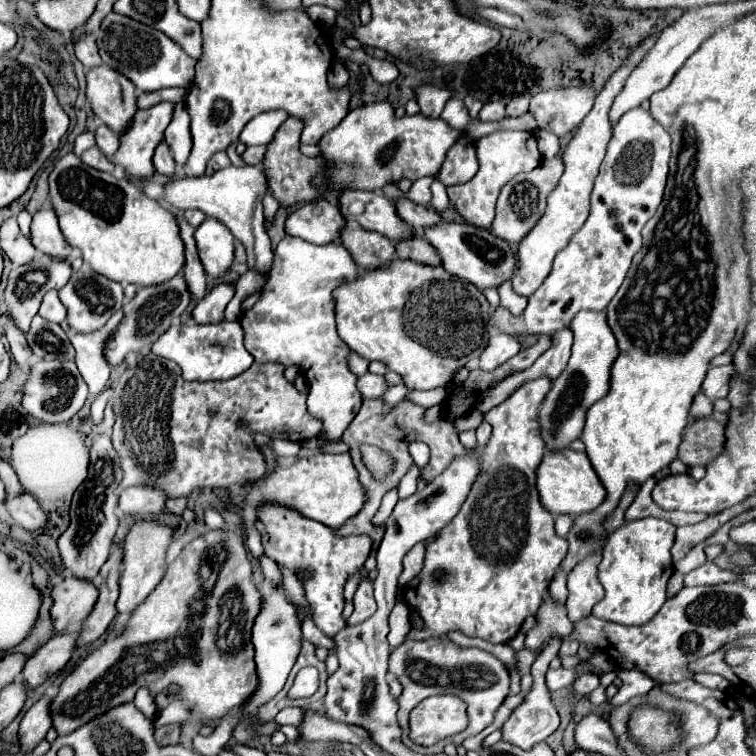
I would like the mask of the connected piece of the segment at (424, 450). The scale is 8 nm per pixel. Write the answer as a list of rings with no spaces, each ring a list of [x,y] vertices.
[[[413,442],[413,444],[409,446],[409,452],[411,452],[411,456],[413,456],[413,460],[415,460],[415,464],[417,464],[419,468],[423,468],[423,466],[427,464],[429,448],[427,448],[425,442]]]

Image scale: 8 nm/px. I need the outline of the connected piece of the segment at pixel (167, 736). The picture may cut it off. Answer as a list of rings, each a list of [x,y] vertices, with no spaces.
[[[165,724],[159,726],[155,732],[155,738],[159,744],[179,744],[181,738],[181,724]]]

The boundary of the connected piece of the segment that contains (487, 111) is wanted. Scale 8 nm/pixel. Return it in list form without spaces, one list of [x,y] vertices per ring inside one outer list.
[[[489,102],[481,108],[479,112],[479,120],[487,122],[487,120],[501,120],[505,118],[505,106],[501,102]]]

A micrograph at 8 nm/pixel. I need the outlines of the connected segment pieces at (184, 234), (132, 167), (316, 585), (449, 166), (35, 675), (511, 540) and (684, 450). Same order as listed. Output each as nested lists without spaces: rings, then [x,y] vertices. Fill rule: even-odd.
[[[179,216],[179,230],[181,230],[181,240],[185,244],[183,274],[185,274],[189,292],[193,294],[193,300],[201,300],[205,296],[207,284],[205,284],[205,270],[203,270],[203,264],[199,260],[195,238],[193,238],[195,228],[191,228],[191,224],[187,224],[187,220],[183,220],[183,216]]]
[[[159,102],[147,110],[137,110],[132,126],[121,136],[121,146],[113,162],[121,166],[133,180],[149,178],[153,174],[153,150],[163,140],[171,114],[171,102]]]
[[[269,506],[269,508],[259,510],[255,526],[261,534],[261,542],[269,558],[273,558],[277,564],[287,566],[289,570],[309,568],[313,572],[311,578],[303,582],[305,596],[313,608],[313,620],[317,628],[325,632],[329,638],[333,638],[335,632],[347,626],[343,618],[345,580],[353,572],[359,572],[359,568],[365,564],[371,552],[373,540],[369,536],[337,538],[328,526],[303,518],[299,512],[283,508],[283,506]]]
[[[469,136],[459,138],[459,142],[447,152],[447,158],[439,170],[439,180],[445,186],[463,184],[477,174],[477,156],[475,156],[475,140]]]
[[[73,630],[71,634],[57,634],[47,644],[43,644],[33,658],[27,660],[23,676],[29,688],[43,684],[51,674],[59,672],[71,660],[75,652],[75,640],[79,640],[79,630]]]
[[[537,378],[537,380],[525,382],[525,384],[523,384],[521,388],[517,388],[517,390],[515,390],[515,392],[513,392],[513,394],[511,394],[503,404],[499,404],[499,406],[491,408],[489,412],[485,412],[485,420],[493,426],[491,440],[489,440],[489,444],[487,444],[485,450],[483,450],[485,472],[479,474],[479,478],[477,478],[477,482],[473,484],[473,488],[471,488],[471,492],[469,492],[465,504],[463,504],[463,508],[459,510],[459,514],[457,514],[457,516],[447,524],[447,528],[443,528],[443,530],[439,532],[439,536],[437,536],[433,542],[427,544],[425,560],[423,560],[423,568],[421,568],[421,572],[417,574],[415,580],[411,580],[411,582],[403,588],[403,596],[405,596],[405,602],[407,602],[409,610],[415,612],[415,614],[423,620],[423,628],[415,628],[415,626],[411,628],[411,632],[407,634],[409,640],[441,638],[441,636],[445,636],[445,634],[457,630],[457,632],[463,632],[463,634],[469,636],[469,638],[477,636],[477,638],[489,640],[489,642],[493,642],[493,644],[509,642],[509,640],[519,632],[523,620],[525,620],[527,616],[537,614],[537,610],[541,608],[543,598],[549,594],[549,584],[551,584],[551,580],[553,580],[553,576],[555,576],[555,572],[557,572],[561,560],[563,560],[565,554],[567,554],[567,540],[561,538],[561,536],[557,536],[557,532],[555,532],[555,528],[553,528],[553,516],[551,516],[551,514],[541,506],[541,502],[539,502],[539,494],[537,494],[537,488],[535,488],[535,470],[537,470],[537,466],[539,466],[539,462],[541,462],[541,458],[543,458],[543,454],[545,454],[545,444],[543,444],[541,432],[539,432],[539,418],[537,418],[537,416],[539,416],[539,404],[543,404],[543,400],[545,400],[545,396],[547,396],[549,390],[551,390],[551,382],[549,382],[549,378]],[[473,534],[479,534],[479,550],[475,548]],[[435,570],[445,570],[445,572],[447,572],[447,578],[441,580],[441,582],[437,582],[437,580],[433,578],[433,572],[435,572]]]
[[[689,416],[689,426],[683,432],[677,458],[687,466],[707,466],[723,450],[723,430],[725,424],[713,418]]]

